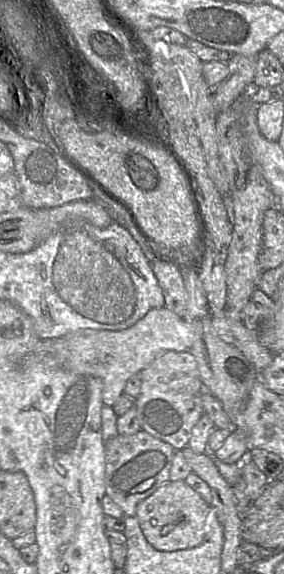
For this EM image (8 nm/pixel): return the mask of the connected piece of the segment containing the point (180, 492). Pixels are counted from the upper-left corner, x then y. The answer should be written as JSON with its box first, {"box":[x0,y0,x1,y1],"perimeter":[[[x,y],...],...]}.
{"box":[136,481,211,552],"perimeter":[[[168,481],[136,506],[136,517],[146,541],[156,550],[172,552],[199,546],[206,535],[206,518],[211,509],[185,481]]]}

